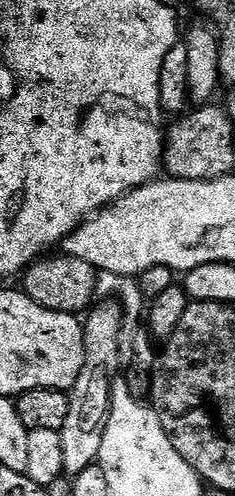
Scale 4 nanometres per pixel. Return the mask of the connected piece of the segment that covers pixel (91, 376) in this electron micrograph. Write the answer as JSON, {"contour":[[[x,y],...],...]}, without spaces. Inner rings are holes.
{"contour":[[[104,299],[86,313],[83,324],[85,358],[81,374],[77,374],[77,382],[69,390],[69,415],[65,417],[65,426],[59,429],[61,451],[65,458],[63,470],[68,477],[74,478],[81,474],[81,470],[96,463],[101,454],[101,442],[105,438],[105,426],[111,413],[111,386],[120,375],[124,363],[121,354],[122,337],[123,308],[118,302]]]}

